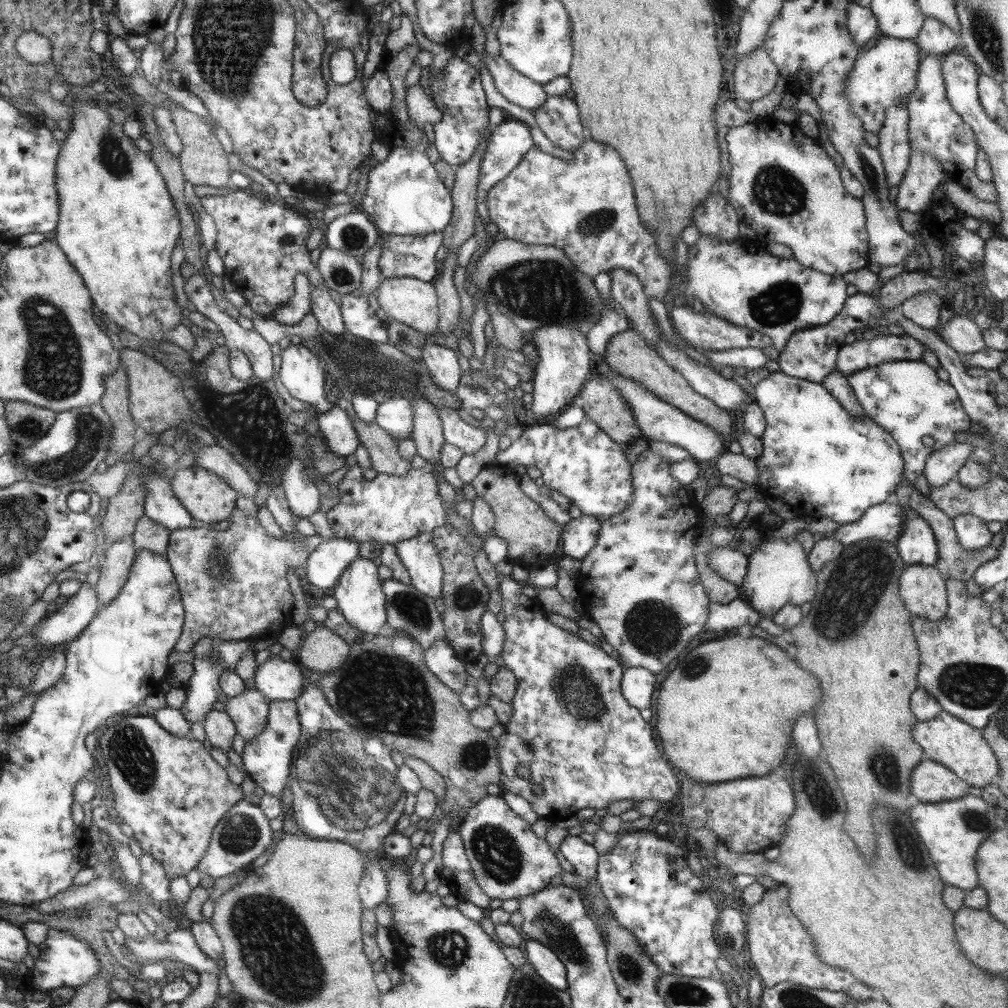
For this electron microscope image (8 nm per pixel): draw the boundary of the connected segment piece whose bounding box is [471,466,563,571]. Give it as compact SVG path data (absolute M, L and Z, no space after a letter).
M487 466L480 470L471 485L475 488L478 497L495 512L495 535L508 542L507 560L521 564L526 570L542 567L551 562L551 557L560 551L560 534L563 534L563 525L559 525L546 512L530 500L522 490L516 476L506 474L504 470L494 470L494 466Z

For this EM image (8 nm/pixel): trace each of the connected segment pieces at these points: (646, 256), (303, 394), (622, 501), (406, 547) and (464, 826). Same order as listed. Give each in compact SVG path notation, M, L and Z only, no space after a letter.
M590 136L571 153L572 159L565 160L533 147L527 155L524 155L519 167L507 179L503 179L499 185L488 191L492 230L502 238L524 244L560 248L567 254L569 260L576 264L579 271L588 277L595 278L596 274L607 272L612 268L624 268L640 278L648 299L667 301L672 270L674 268L683 270L686 266L689 246L682 239L673 244L674 265L670 265L670 261L661 256L652 229L648 229L648 225L640 221L634 200L633 181L618 151L611 146L601 144L600 141L594 141Z
M292 344L282 351L282 364L279 377L292 397L316 406L318 414L326 412L326 410L330 410L334 406L334 403L326 400L324 389L324 386L326 386L326 375L321 360L304 345Z
M586 419L574 428L560 429L552 423L530 426L522 435L514 440L506 450L498 451L495 463L504 466L537 466L540 469L544 485L562 496L566 496L571 504L580 508L582 515L601 516L603 519L618 515L632 501L632 465L625 454L625 447L612 440L598 424Z
M432 532L394 544L411 575L411 586L432 600L441 598L444 582L443 564Z
M486 795L468 809L458 828L471 870L480 888L490 897L508 900L544 890L562 872L554 851L536 836L533 828L508 807L504 797Z

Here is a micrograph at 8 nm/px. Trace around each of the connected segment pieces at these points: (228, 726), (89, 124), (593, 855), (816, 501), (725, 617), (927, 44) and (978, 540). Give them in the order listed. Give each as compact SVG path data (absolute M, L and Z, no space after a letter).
M221 706L216 707L206 715L203 724L205 725L206 737L212 746L216 746L228 754L228 751L232 749L234 736L238 732L230 715Z
M95 100L74 102L75 120L61 151L57 188L62 204L58 245L79 268L91 288L95 304L123 331L144 340L169 341L166 332L181 323L170 272L170 256L178 244L180 220L172 196L166 190L156 163L137 147L122 124L114 122Z
M568 834L561 843L559 850L574 867L574 874L580 879L581 887L588 895L586 885L598 876L599 854L596 848L585 842L580 836Z
M783 371L773 372L755 385L754 402L762 408L767 422L761 438L762 454L756 459L756 487L764 495L781 498L798 517L817 519L826 516L840 525L850 524L863 518L870 507L885 503L900 486L906 461L892 434L867 416L856 418L846 412L822 383L802 380Z
M740 599L729 604L711 602L705 630L724 632L737 630L741 626L756 627L761 618L762 616L756 610Z
M927 17L923 30L914 41L929 55L934 56L945 56L961 47L959 34L950 29L947 24L932 17Z
M960 514L953 519L958 542L968 550L976 552L990 546L997 534L996 527L972 514Z

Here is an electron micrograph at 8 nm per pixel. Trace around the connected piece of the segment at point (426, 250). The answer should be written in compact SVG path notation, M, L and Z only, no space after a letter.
M443 231L416 236L380 235L383 278L414 277L430 282L438 274L436 253L443 245Z

